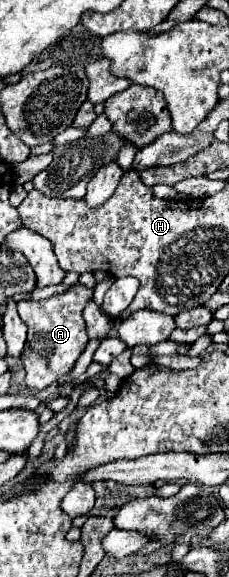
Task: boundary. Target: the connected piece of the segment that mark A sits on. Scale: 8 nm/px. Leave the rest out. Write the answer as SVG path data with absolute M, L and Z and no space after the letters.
M72 285L66 293L54 295L44 301L20 301L18 315L28 325L28 341L22 353L22 363L26 369L26 385L30 391L42 391L58 377L66 375L80 353L86 349L88 335L82 319L84 307L92 301L94 291L86 285Z

